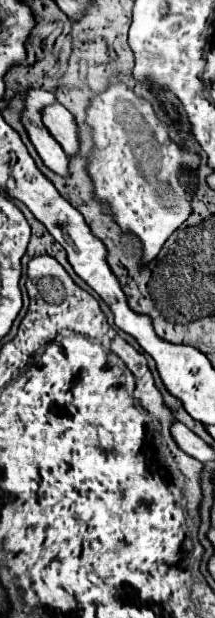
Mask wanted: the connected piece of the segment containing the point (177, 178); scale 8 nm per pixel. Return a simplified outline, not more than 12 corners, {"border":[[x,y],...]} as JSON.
{"border":[[109,84],[87,108],[89,174],[151,262],[191,214],[199,156]]}

